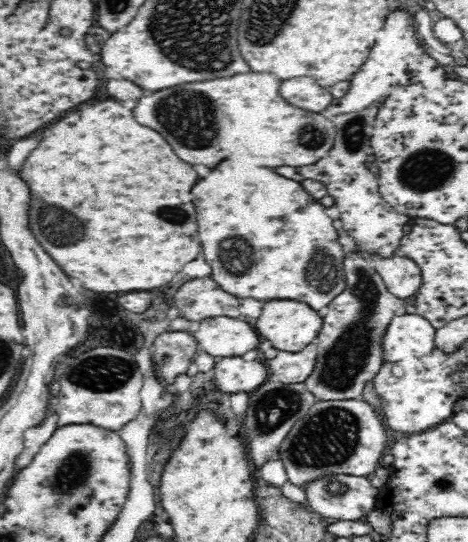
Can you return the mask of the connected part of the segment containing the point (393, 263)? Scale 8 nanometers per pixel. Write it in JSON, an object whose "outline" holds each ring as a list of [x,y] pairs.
{"outline":[[[374,252],[367,255],[390,293],[401,299],[416,295],[420,289],[421,269],[410,257],[394,254],[385,258]]]}

